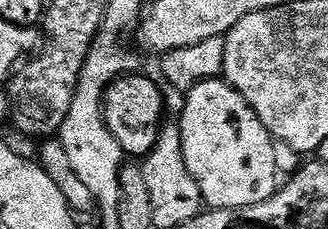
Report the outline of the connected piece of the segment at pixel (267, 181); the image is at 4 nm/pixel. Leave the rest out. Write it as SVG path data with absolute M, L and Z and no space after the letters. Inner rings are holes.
M218 76L199 82L186 91L185 98L183 115L178 115L177 121L183 137L185 164L193 180L197 180L197 188L201 188L204 203L212 210L220 210L245 208L269 200L281 178L273 160L275 139L265 124L257 120L257 112L249 108L245 96Z

